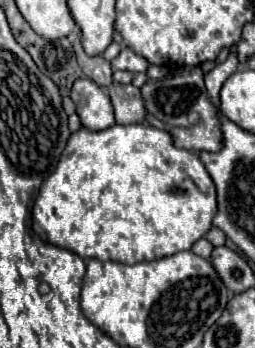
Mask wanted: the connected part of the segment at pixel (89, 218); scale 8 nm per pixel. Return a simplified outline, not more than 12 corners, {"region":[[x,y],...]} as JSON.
{"region":[[152,125],[72,133],[40,239],[132,265],[212,229],[198,153]]}

